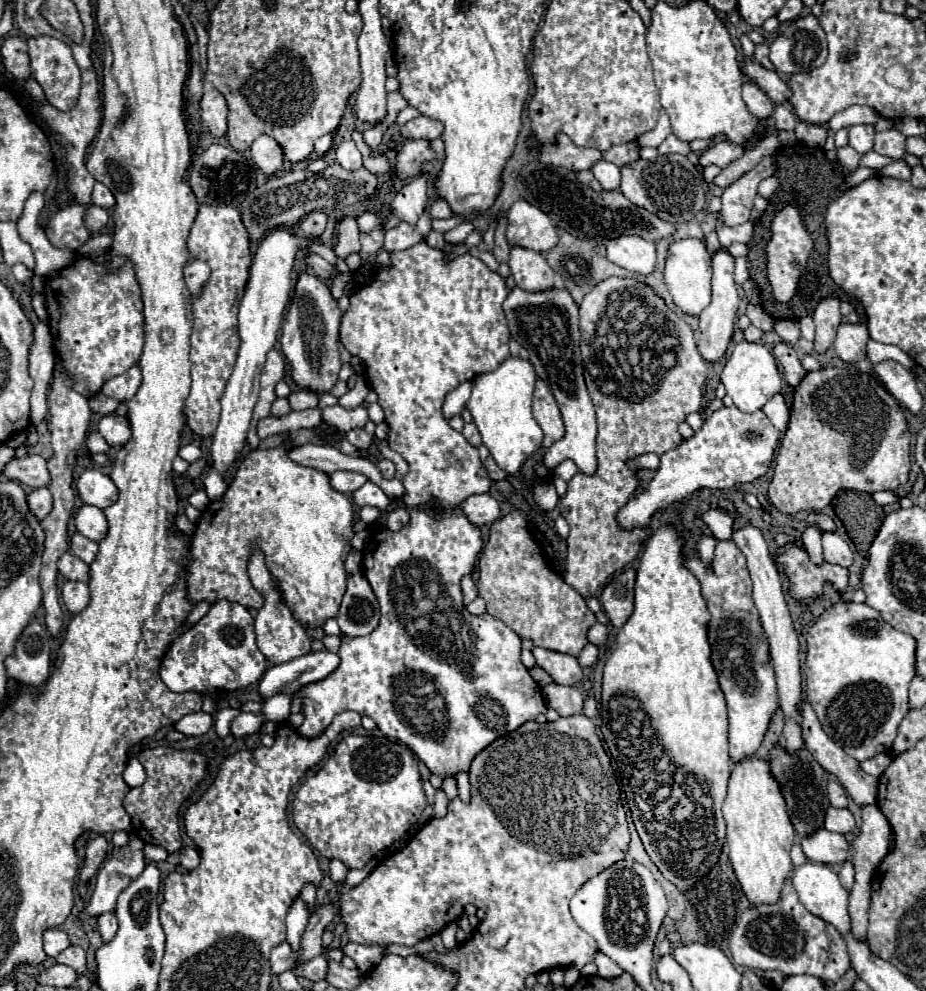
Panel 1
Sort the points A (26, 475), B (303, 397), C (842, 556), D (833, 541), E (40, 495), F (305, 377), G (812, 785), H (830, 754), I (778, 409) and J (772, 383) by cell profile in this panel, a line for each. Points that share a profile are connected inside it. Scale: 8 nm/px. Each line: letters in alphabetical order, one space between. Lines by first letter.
A
B
C D
E
F
G
H
I
J

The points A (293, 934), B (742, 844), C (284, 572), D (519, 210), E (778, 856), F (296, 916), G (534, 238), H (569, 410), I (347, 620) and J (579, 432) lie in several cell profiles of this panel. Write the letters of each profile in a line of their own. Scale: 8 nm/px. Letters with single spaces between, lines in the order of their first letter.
A F
B E
C
D G
H J
I

